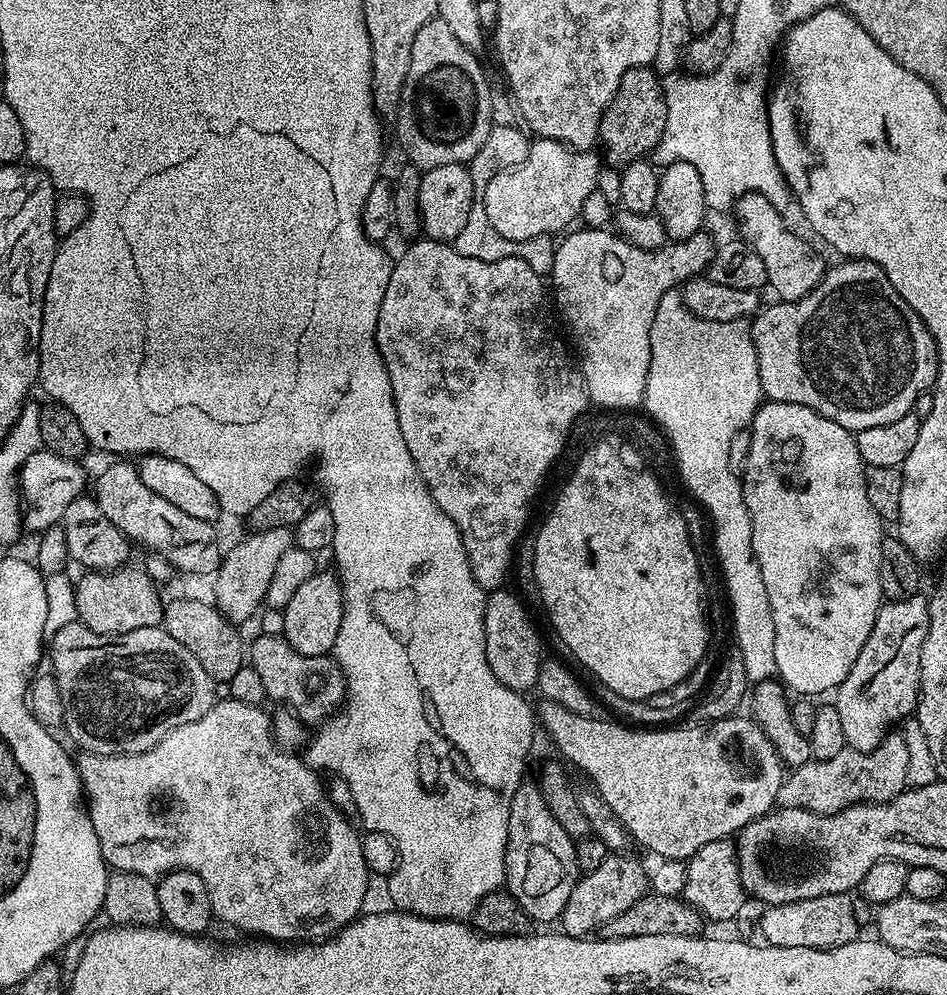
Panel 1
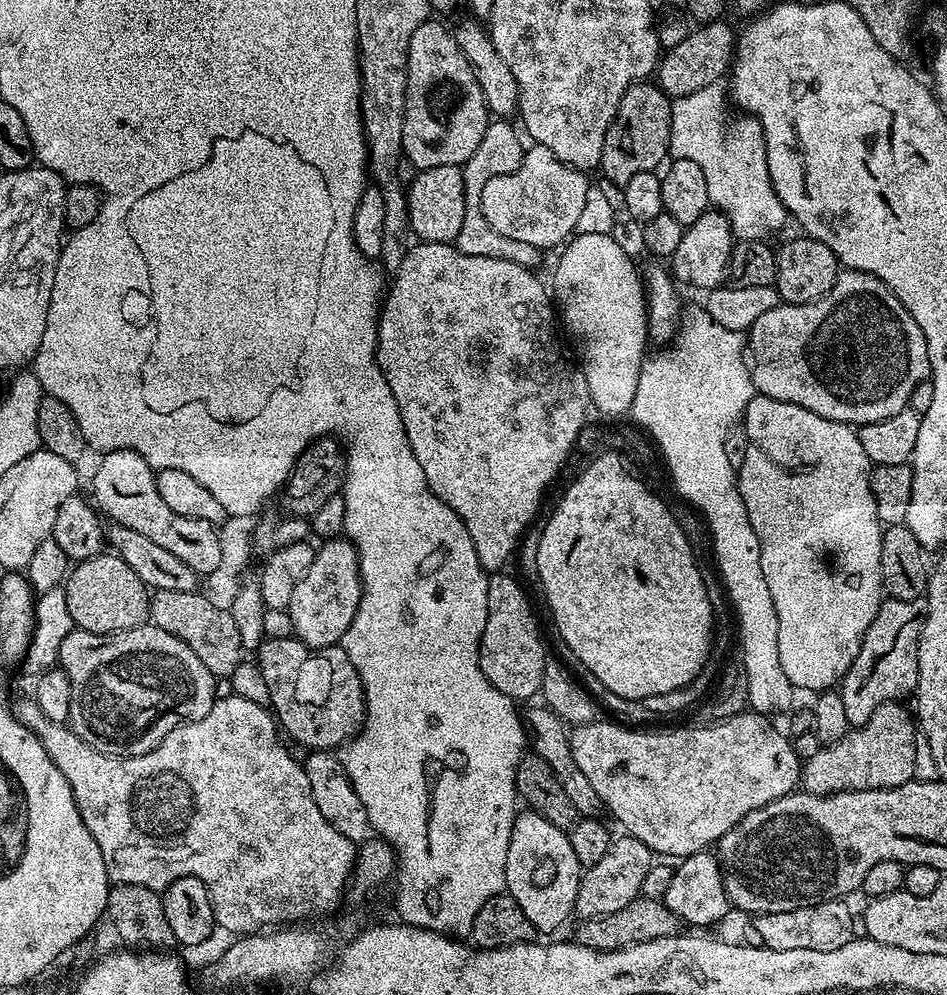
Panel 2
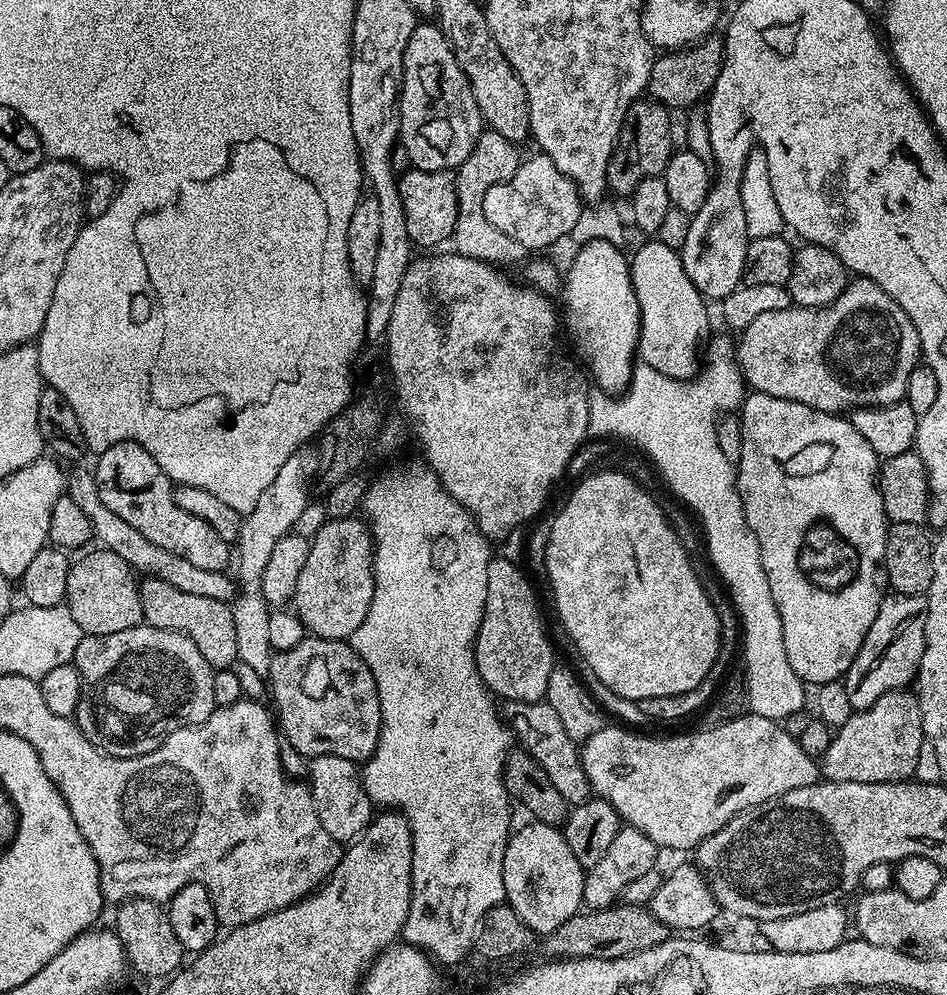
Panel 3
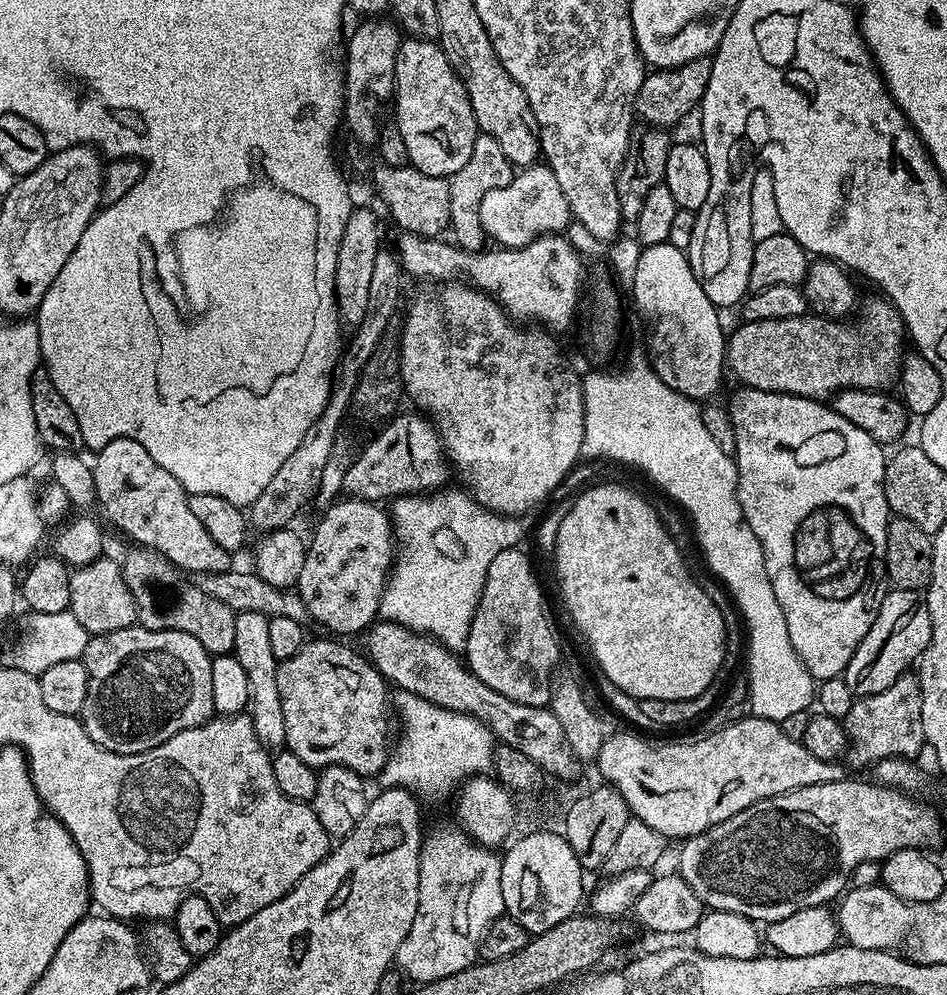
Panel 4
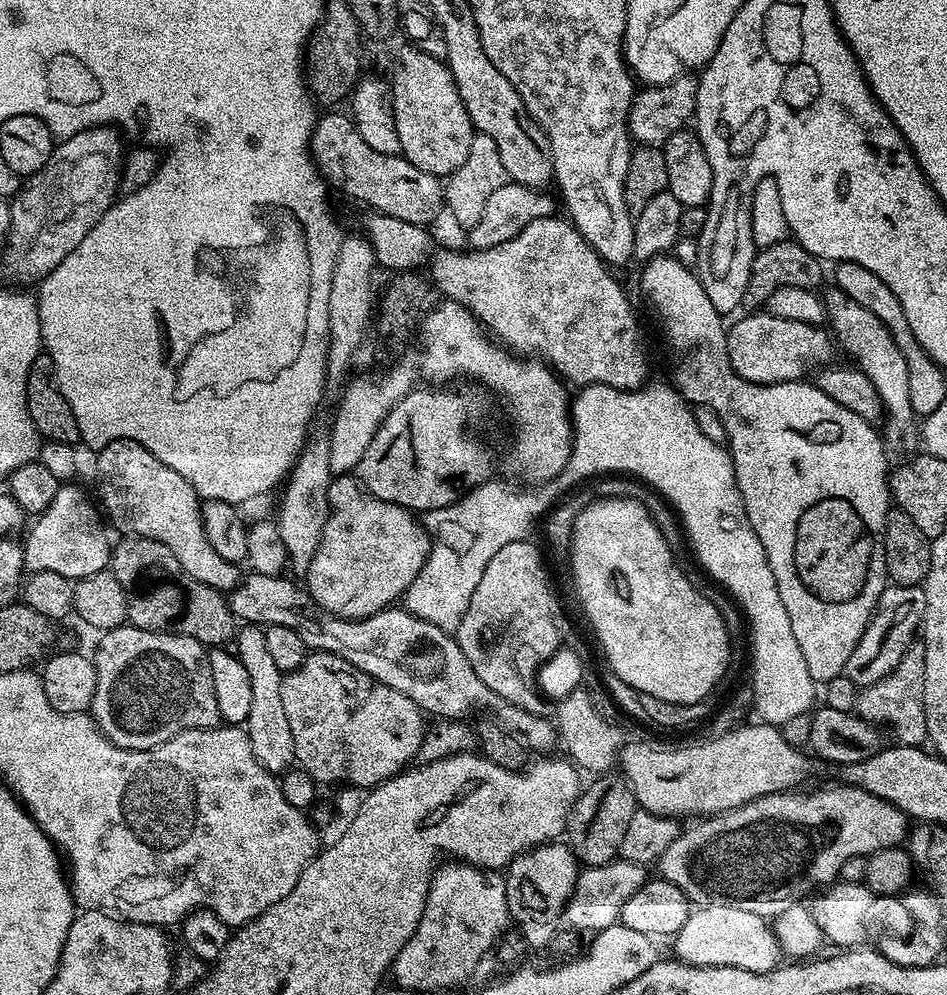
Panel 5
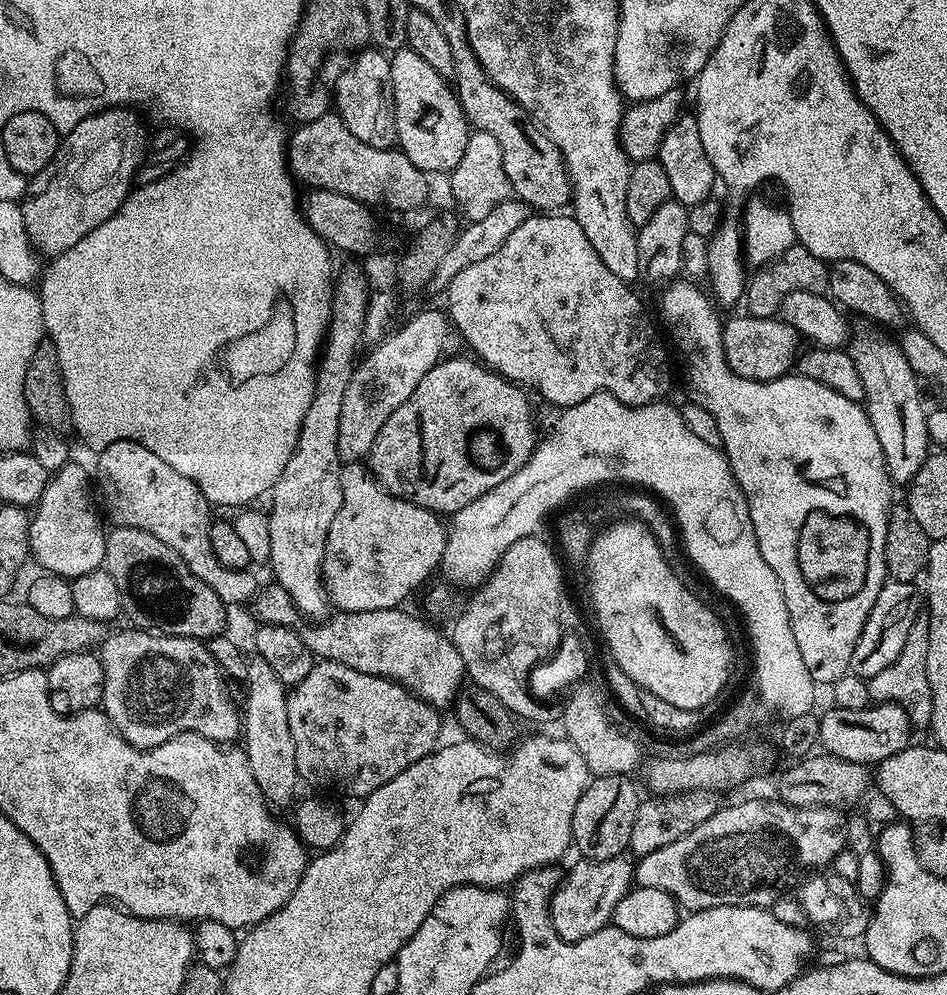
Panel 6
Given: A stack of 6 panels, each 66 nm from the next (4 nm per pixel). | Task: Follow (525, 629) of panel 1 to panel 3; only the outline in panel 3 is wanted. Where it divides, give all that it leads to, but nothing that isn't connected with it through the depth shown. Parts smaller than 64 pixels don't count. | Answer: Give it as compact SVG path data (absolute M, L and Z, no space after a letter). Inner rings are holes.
M493 558L486 570L486 606L482 614L482 626L476 635L476 669L493 697L507 702L541 702L546 697L546 686L550 682L552 660L552 640L540 613L540 600L532 589L530 581L524 577L525 569L512 560Z

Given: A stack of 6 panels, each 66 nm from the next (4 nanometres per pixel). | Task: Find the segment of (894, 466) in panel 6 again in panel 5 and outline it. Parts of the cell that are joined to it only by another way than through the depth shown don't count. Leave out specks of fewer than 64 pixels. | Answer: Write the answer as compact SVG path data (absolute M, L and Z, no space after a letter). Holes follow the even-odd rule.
M838 287L829 288L829 292L822 296L824 315L827 323L832 323L835 343L839 347L841 344L857 360L853 361L866 374L866 378L870 378L874 390L878 390L882 398L882 439L893 453L911 453L911 448L918 444L918 417L914 414L914 406L910 406L910 377L906 374L906 358L902 358L902 350L898 350L888 328L882 326L882 322L878 322L878 318L874 318L866 306L858 306L854 298L850 298Z

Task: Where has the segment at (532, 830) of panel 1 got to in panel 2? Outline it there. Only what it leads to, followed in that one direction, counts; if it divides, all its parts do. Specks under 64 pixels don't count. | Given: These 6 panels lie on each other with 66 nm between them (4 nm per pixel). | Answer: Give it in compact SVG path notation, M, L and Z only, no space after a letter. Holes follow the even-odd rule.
M524 810L517 815L512 827L510 846L506 850L507 895L522 906L522 914L537 926L560 924L564 920L564 892L574 894L580 885L582 865L574 858L574 846L570 846L568 832L546 822L537 812Z

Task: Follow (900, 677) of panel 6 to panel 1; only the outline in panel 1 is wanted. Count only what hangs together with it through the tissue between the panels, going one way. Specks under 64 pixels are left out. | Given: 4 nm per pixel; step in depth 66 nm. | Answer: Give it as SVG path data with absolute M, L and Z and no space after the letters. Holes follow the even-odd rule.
M889 731L874 750L859 752L845 746L834 758L810 759L785 775L778 790L777 805L801 808L832 816L855 804L889 804L909 787L910 754L899 731Z

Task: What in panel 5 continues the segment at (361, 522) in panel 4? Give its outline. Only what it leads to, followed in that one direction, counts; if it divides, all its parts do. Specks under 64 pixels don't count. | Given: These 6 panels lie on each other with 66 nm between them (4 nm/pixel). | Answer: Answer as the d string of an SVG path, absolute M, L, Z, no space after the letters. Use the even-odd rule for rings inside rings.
M348 474L337 475L328 487L328 507L328 521L306 573L308 595L322 610L347 620L361 620L393 607L418 576L432 549L432 537L423 523L407 508L374 498Z

